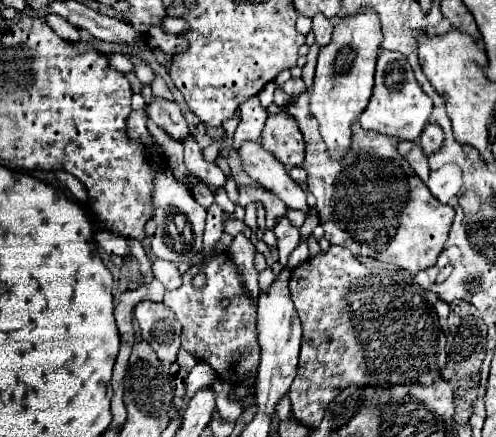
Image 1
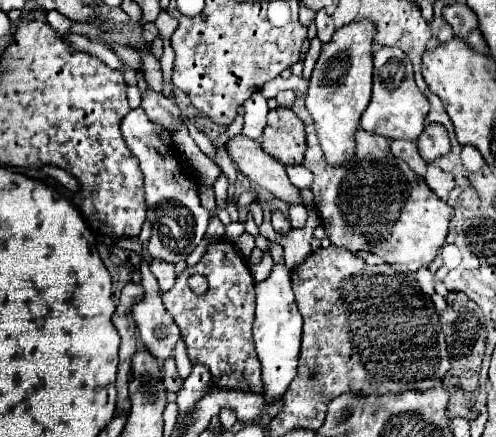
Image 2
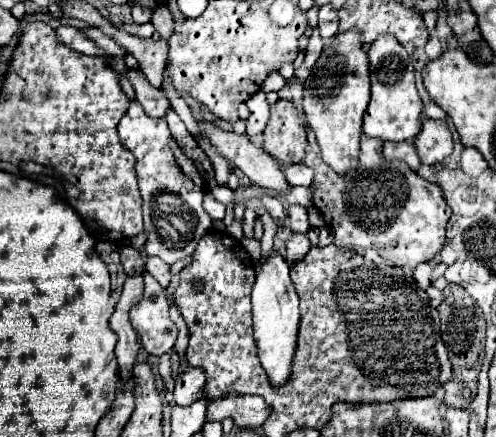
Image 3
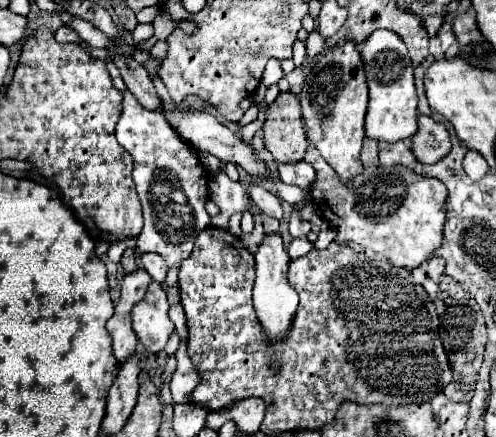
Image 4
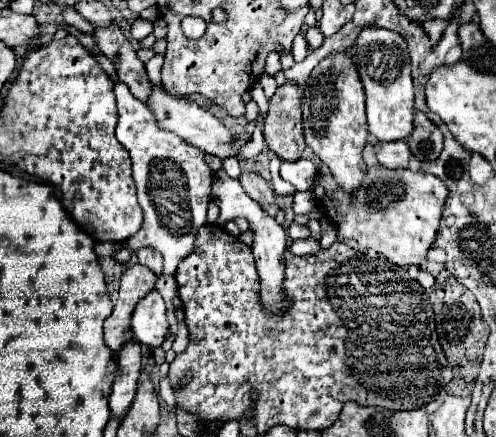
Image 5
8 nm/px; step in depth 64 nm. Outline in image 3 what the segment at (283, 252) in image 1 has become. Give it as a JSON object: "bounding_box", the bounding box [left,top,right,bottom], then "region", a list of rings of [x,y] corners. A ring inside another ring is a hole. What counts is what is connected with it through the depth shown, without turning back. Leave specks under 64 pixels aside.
{"bounding_box":[262,196,286,226],"region":[[[264,196],[264,198],[262,198],[262,202],[264,202],[264,208],[268,210],[268,214],[274,218],[274,222],[276,222],[278,226],[284,226],[286,212],[284,212],[282,204],[280,204],[276,198],[272,198],[272,196]]]}

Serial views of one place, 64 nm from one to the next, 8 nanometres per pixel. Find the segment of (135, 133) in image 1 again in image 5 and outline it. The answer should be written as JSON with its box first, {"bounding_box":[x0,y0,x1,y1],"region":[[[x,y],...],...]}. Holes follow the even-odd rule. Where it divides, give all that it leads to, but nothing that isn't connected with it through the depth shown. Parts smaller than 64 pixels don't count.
{"bounding_box":[114,82,214,274],"region":[[[118,82],[114,90],[116,90],[116,102],[118,102],[116,138],[128,150],[132,158],[132,176],[138,188],[138,202],[144,210],[144,224],[136,236],[128,238],[126,248],[132,252],[136,252],[138,248],[156,248],[164,256],[164,274],[174,274],[176,266],[188,254],[194,252],[194,234],[198,232],[198,228],[206,224],[206,210],[210,204],[214,172],[204,162],[204,152],[180,140],[180,136],[176,136],[174,132],[160,128],[156,124],[156,118],[152,116],[152,110],[146,104],[142,104],[138,98],[134,98],[130,88],[124,82]]]}

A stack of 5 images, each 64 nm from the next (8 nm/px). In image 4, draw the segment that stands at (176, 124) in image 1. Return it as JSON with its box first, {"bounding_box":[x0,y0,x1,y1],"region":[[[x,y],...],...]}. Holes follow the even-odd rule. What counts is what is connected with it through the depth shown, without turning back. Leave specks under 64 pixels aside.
{"bounding_box":[114,56,162,110],"region":[[[114,56],[114,64],[122,72],[122,78],[128,86],[128,90],[138,98],[138,102],[148,110],[160,110],[162,100],[156,94],[156,88],[142,64],[138,64],[132,56]]]}

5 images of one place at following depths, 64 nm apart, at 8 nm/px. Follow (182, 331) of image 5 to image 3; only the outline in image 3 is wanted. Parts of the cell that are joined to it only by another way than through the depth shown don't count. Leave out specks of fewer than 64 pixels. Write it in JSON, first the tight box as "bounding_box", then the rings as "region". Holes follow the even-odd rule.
{"bounding_box":[174,368,206,406],"region":[[[188,368],[184,376],[180,376],[176,380],[176,388],[174,388],[174,400],[178,406],[190,406],[196,400],[202,400],[202,388],[206,382],[206,372],[202,368]]]}

